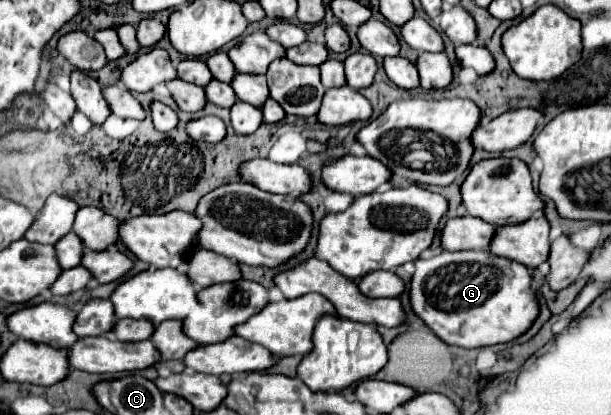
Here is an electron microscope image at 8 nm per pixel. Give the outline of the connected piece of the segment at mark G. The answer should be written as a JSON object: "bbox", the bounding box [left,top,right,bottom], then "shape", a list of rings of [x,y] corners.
{"bbox":[411,250,539,348],"shape":[[[489,250],[441,252],[431,260],[417,260],[411,280],[411,306],[415,314],[447,344],[461,348],[483,348],[505,344],[525,334],[539,316],[539,300],[531,292],[531,272],[519,262],[491,254]]]}

